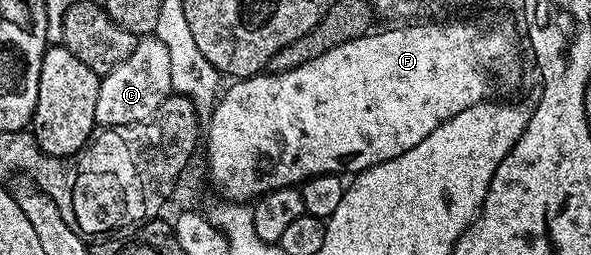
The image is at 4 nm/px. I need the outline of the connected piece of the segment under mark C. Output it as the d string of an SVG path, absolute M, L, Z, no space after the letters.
M156 37L140 38L133 53L129 53L117 69L100 78L95 122L99 127L128 127L134 123L146 123L172 91L169 51Z

